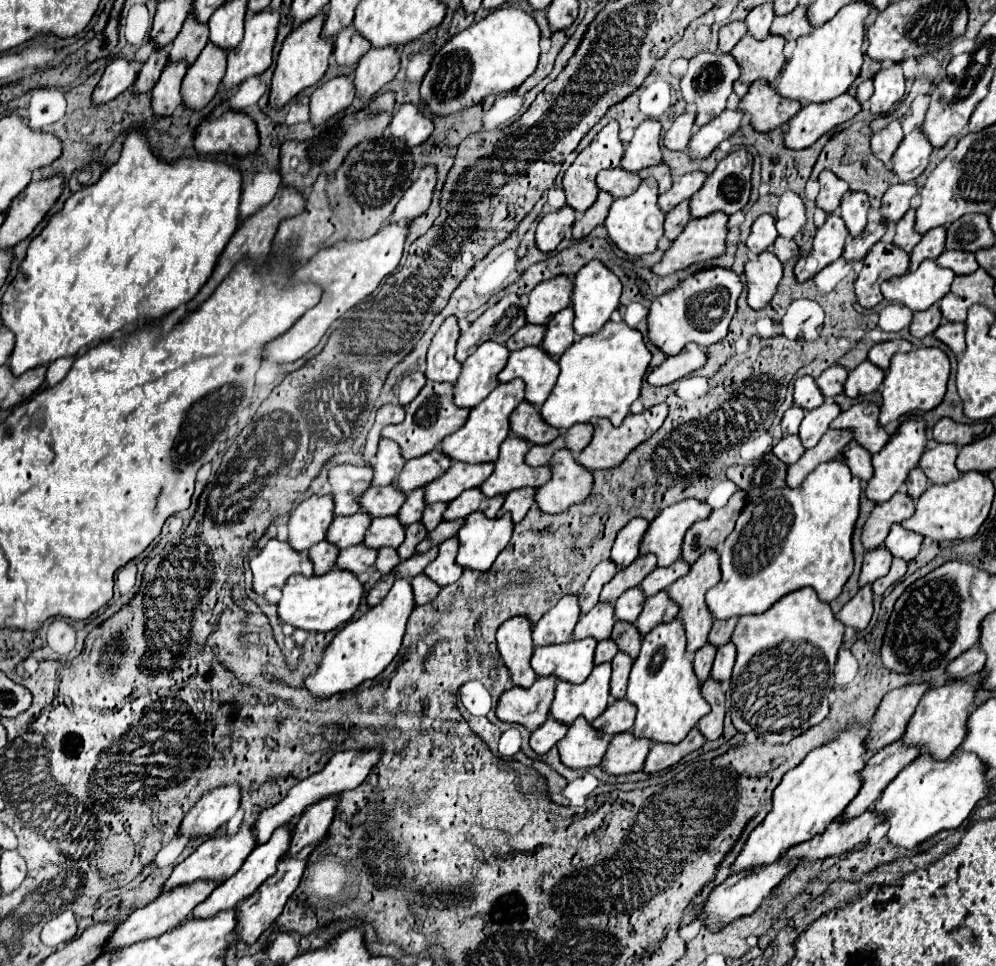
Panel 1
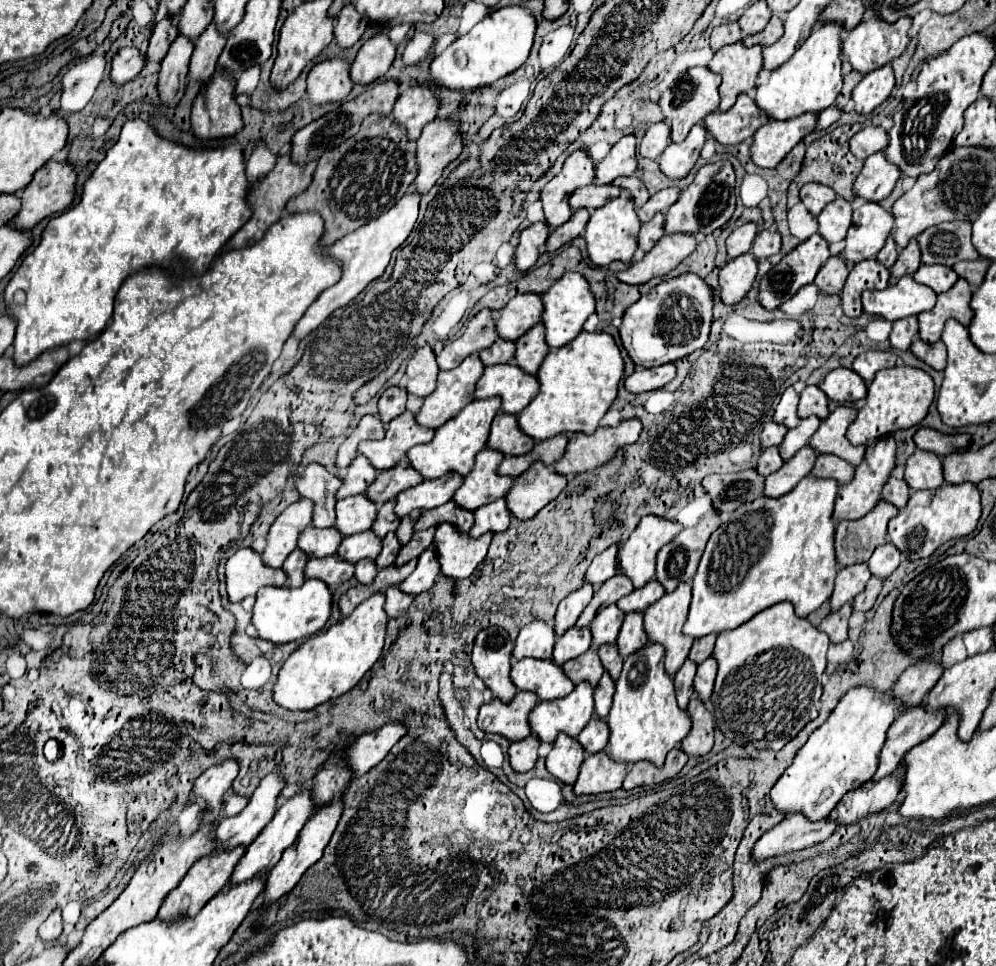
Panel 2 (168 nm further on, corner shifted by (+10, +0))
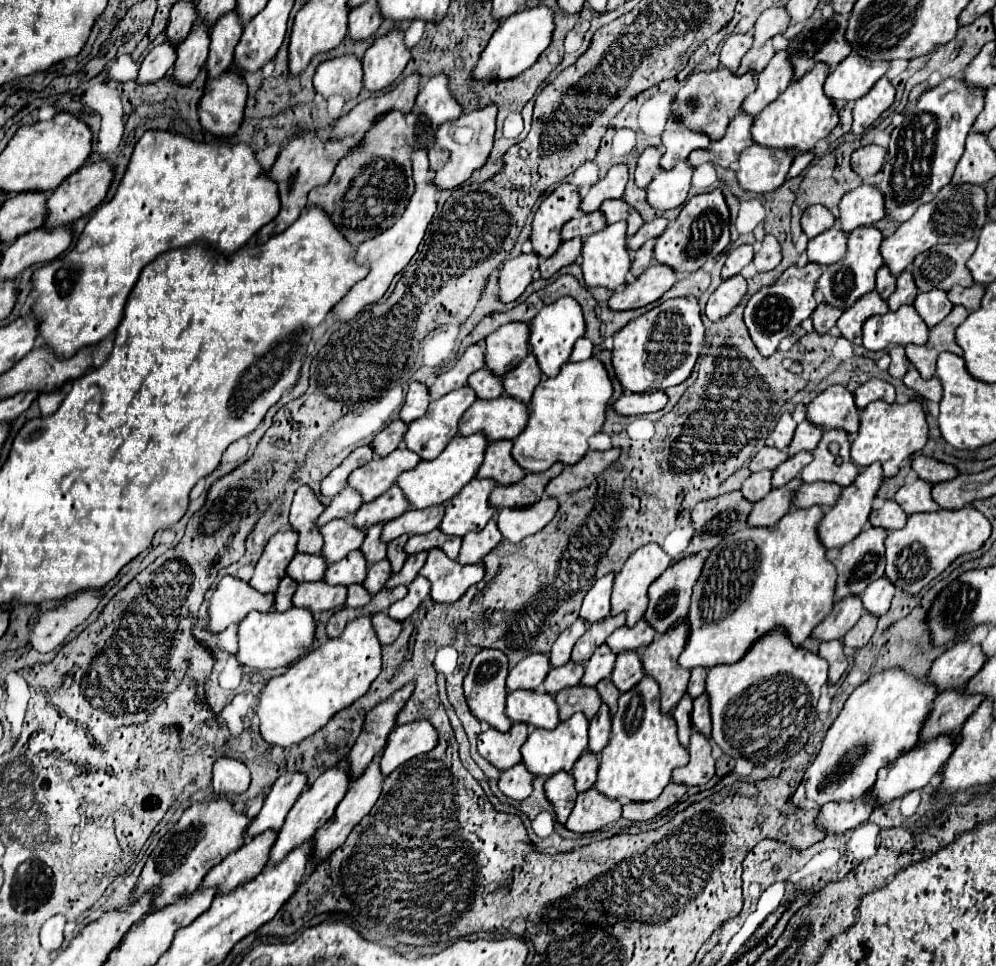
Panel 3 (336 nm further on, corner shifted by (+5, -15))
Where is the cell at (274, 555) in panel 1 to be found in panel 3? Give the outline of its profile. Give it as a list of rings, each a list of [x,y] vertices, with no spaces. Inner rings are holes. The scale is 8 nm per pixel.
[[[223,577],[209,599],[209,621],[205,629],[209,633],[219,633],[233,623],[239,623],[249,611],[273,611],[275,595],[259,593],[249,583],[237,577]]]

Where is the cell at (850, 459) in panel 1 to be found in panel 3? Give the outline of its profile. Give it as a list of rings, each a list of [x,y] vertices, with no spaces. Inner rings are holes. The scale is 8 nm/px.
[[[823,481],[809,483],[809,485],[803,483],[795,491],[791,507],[795,507],[795,509],[807,509],[807,507],[813,507],[813,505],[831,507],[839,499],[839,495],[841,495],[841,487],[835,485],[835,483],[823,483]]]

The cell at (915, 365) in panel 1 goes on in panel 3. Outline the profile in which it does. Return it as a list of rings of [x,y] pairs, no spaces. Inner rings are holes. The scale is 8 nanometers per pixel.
[[[875,401],[861,411],[859,431],[851,443],[851,463],[857,467],[867,467],[875,461],[883,467],[883,481],[895,477],[901,469],[901,463],[909,459],[915,451],[921,451],[927,441],[927,417],[917,401],[909,401],[905,405],[887,405],[883,401]]]

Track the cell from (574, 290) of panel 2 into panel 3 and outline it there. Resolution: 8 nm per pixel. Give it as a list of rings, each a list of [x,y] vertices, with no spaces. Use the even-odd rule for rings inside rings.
[[[561,297],[555,303],[543,307],[529,325],[529,347],[537,359],[537,365],[545,377],[555,377],[563,363],[567,363],[573,345],[585,333],[585,321],[581,305],[573,297]]]

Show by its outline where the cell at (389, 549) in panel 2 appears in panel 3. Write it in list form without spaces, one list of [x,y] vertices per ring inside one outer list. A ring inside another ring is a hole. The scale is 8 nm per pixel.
[[[383,559],[383,561],[379,561],[379,563],[373,563],[369,569],[367,569],[367,579],[363,581],[363,587],[371,593],[371,595],[375,595],[375,593],[379,593],[381,589],[383,589],[383,585],[385,585],[385,581],[391,577],[391,565],[389,565],[389,561],[387,559]]]

